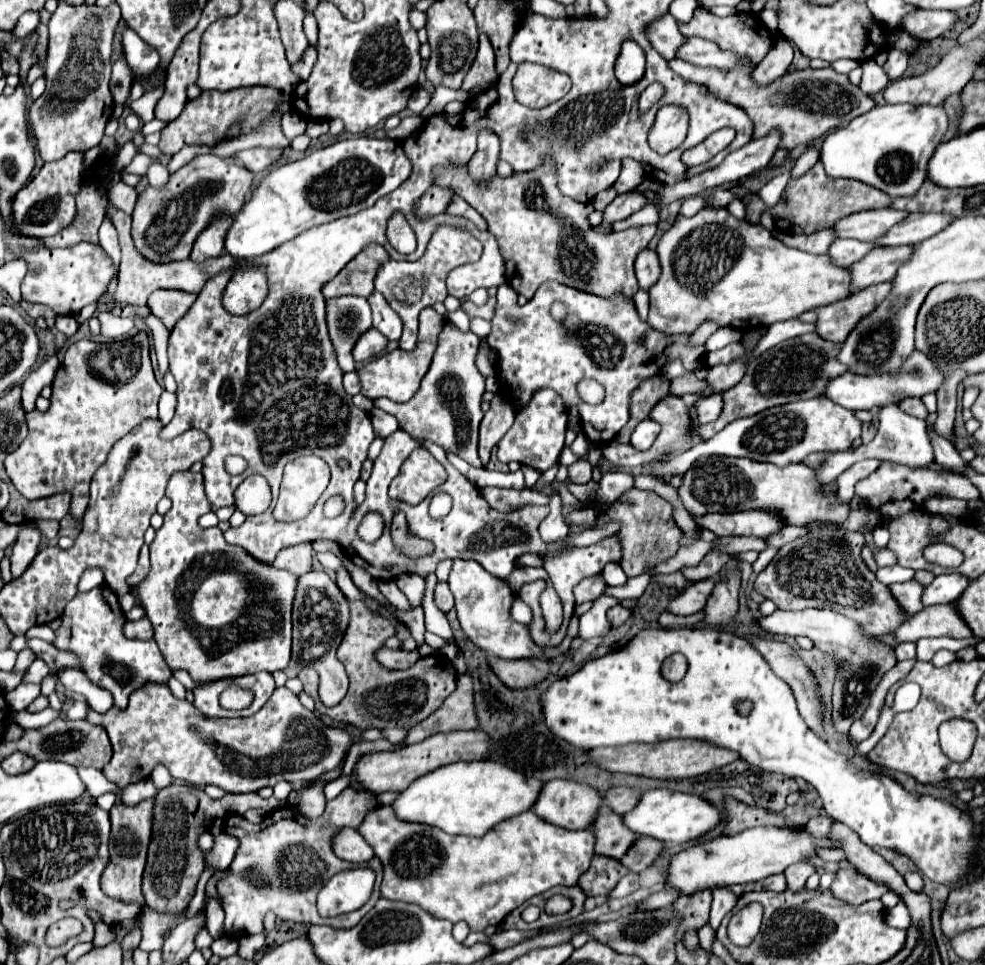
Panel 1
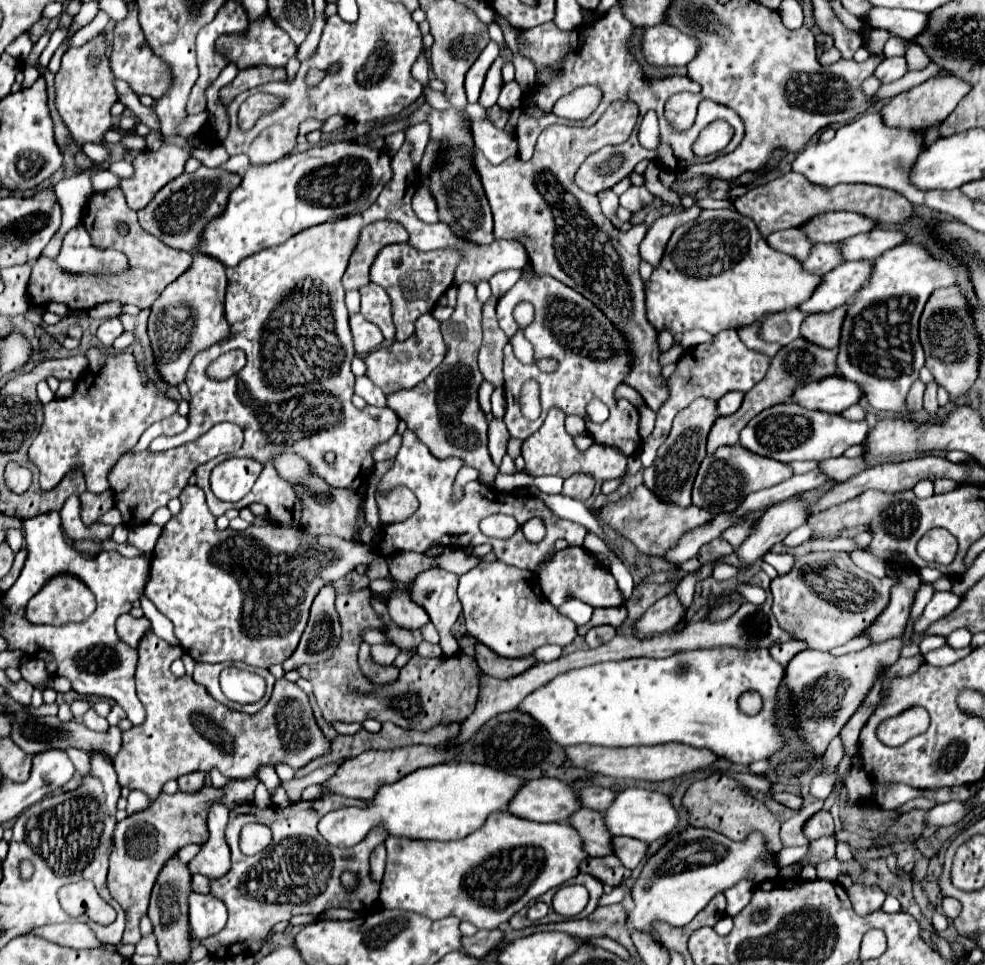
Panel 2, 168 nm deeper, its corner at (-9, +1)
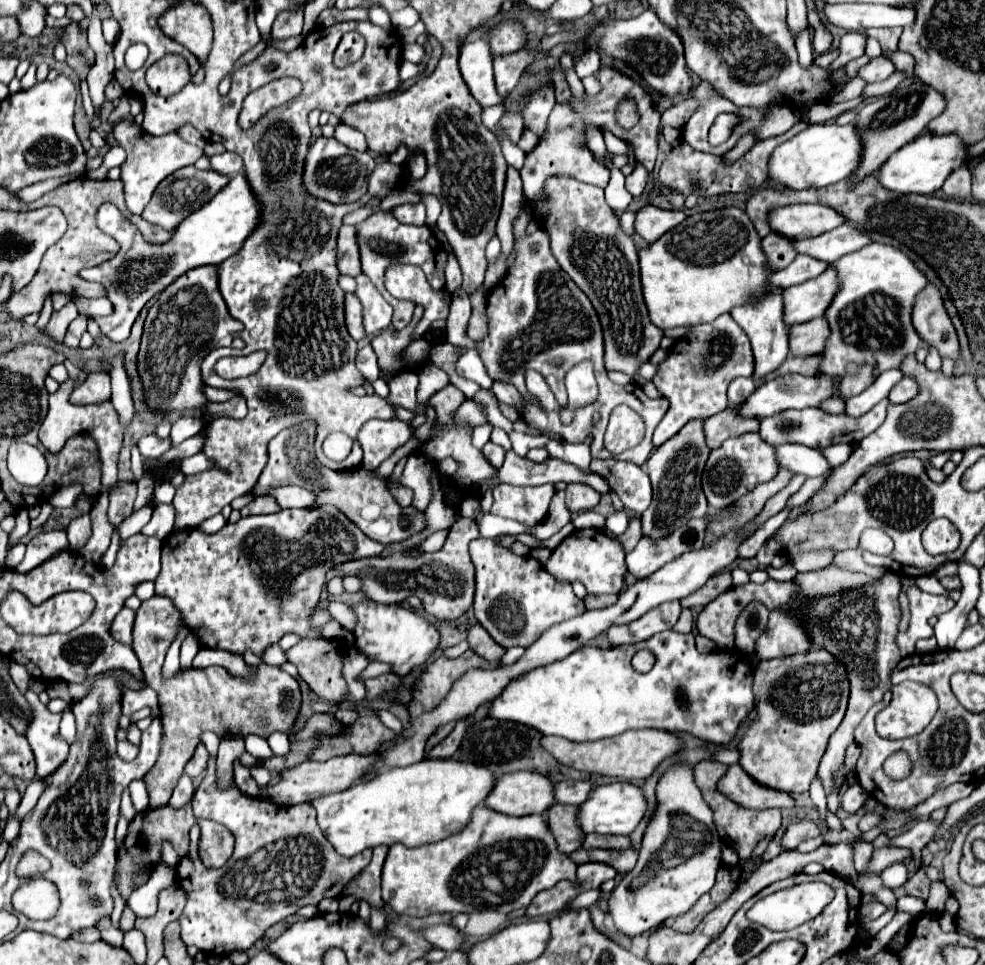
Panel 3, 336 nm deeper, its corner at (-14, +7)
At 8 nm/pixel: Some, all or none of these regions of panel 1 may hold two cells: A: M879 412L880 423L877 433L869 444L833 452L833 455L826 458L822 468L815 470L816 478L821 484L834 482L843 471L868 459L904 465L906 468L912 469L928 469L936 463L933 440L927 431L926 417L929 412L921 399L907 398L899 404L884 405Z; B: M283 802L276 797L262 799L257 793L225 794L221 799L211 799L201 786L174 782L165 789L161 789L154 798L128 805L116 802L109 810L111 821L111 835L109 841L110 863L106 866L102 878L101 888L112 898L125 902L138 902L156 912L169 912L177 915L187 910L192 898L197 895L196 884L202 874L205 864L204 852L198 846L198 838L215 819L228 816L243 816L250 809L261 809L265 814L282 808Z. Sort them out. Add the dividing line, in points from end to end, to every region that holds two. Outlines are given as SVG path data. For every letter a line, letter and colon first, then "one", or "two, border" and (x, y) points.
A: two, border (899, 404), (898, 407), (904, 412), (925, 420)
B: two, border (153, 798), (150, 816), (150, 836), (140, 881), (140, 890), (145, 904)

